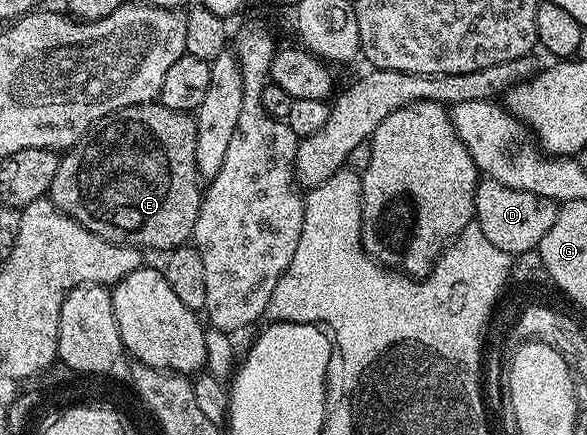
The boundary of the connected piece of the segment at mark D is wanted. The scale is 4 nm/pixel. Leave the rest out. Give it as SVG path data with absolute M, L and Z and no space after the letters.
M488 178L477 181L475 194L475 222L487 234L487 242L499 246L499 250L516 254L536 249L537 243L555 226L558 201L543 198L539 194L531 194L527 190L511 190L511 186L503 186Z

